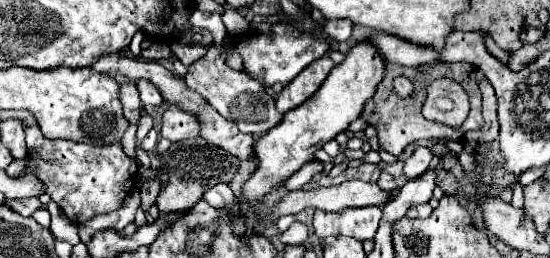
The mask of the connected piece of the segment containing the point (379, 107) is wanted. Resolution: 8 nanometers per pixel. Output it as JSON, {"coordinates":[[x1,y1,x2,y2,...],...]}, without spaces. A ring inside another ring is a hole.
{"coordinates":[[388,64,386,66,386,74,384,74,384,80,378,84,378,90,376,94,366,102,364,106,364,112,362,116,368,120,370,126,374,126,378,130,378,136,380,136,380,146,394,154,394,156,400,156,404,152,404,148,412,142,420,142,420,140,462,140,462,134,466,132,466,128,448,128,440,122,432,122,432,120,426,120,422,116,422,104,426,100,426,90,428,90,428,84,432,84,436,78,450,78,450,80,456,80,466,92,468,92,468,98,470,98,470,114,466,120,482,120,482,100,480,100,480,90,478,90,478,82,474,80,474,66,472,64,438,64,426,72,418,72,416,68,406,68,406,66,400,66,400,64],[396,76,406,76,412,80,414,84,414,94,406,100,400,100,392,88,392,78]]}

